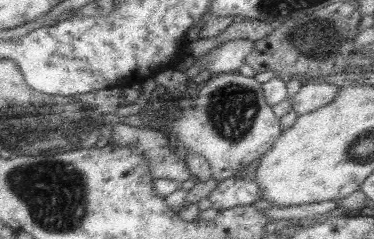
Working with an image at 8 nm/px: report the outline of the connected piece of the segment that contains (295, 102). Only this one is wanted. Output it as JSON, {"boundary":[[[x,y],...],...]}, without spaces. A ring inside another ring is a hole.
{"boundary":[[[307,81],[301,85],[296,94],[290,98],[287,97],[286,100],[296,114],[306,114],[329,103],[335,97],[338,89],[339,87],[329,85],[325,81],[320,83]]]}

